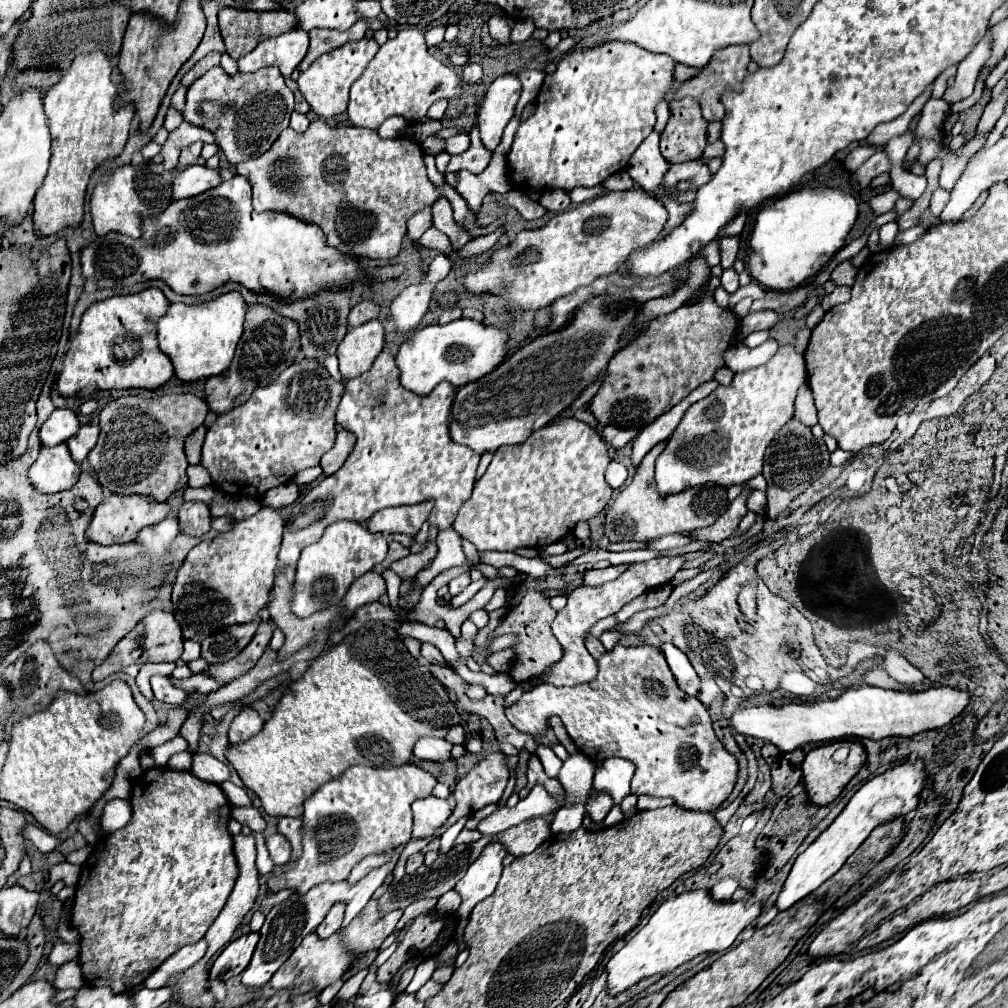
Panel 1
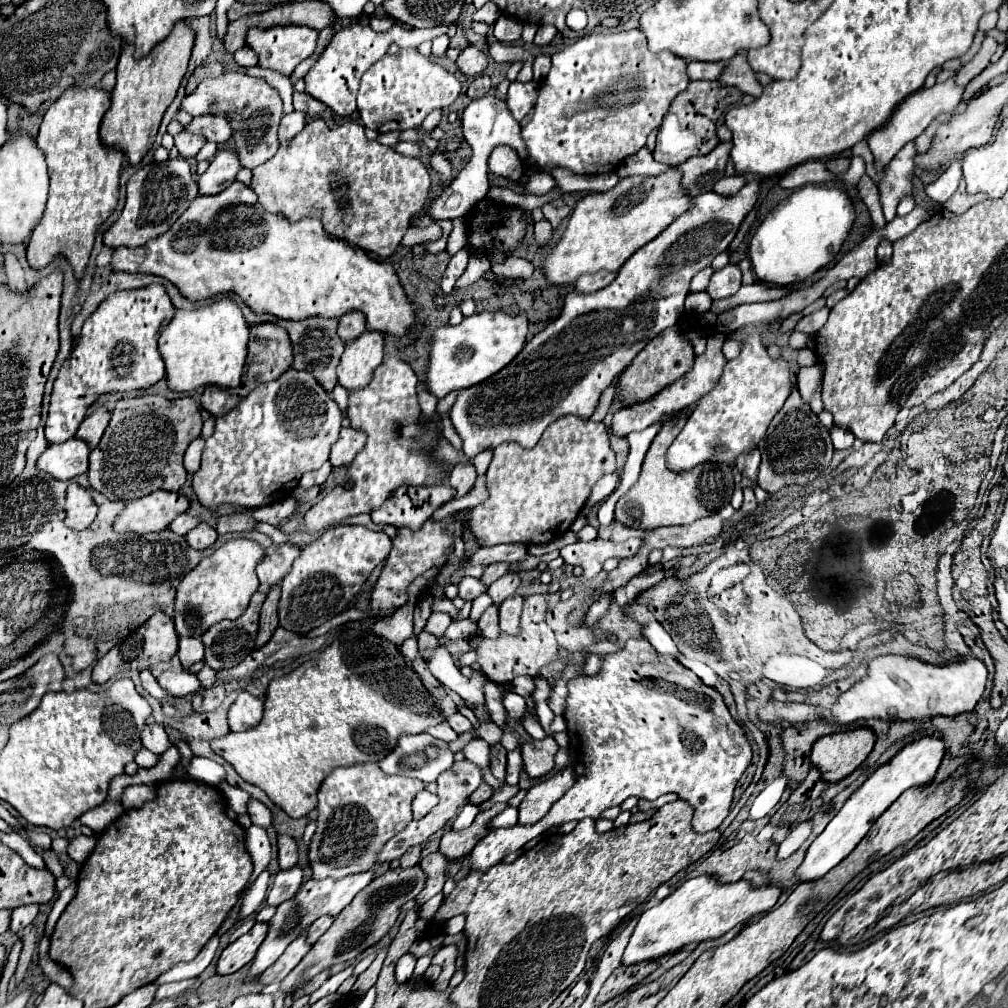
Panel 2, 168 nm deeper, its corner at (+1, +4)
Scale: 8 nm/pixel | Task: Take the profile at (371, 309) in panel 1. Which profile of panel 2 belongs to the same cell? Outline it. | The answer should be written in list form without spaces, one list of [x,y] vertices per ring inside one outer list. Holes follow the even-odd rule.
[[[349,312],[349,314],[341,316],[337,334],[343,342],[351,342],[351,340],[359,338],[363,332],[365,332],[365,316],[361,316],[359,312]]]

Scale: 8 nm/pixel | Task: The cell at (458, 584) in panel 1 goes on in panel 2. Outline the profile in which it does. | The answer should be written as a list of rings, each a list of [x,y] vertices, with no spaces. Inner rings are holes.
[[[463,578],[459,582],[459,596],[463,600],[475,600],[477,596],[481,596],[485,592],[483,582],[479,582],[477,578]]]

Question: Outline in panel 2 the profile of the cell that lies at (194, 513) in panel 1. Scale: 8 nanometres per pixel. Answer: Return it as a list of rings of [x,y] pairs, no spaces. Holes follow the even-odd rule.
[[[201,522],[201,526],[197,526],[193,532],[189,532],[187,536],[187,544],[195,550],[205,550],[205,548],[211,548],[217,540],[217,532],[207,524],[207,522]]]

